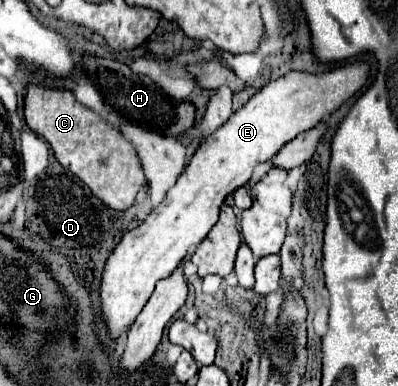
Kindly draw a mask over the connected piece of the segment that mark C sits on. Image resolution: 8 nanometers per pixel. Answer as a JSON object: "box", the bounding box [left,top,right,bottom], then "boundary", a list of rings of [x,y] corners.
{"box":[25,86,145,210],"boundary":[[[29,86],[25,96],[25,122],[51,144],[59,164],[79,176],[113,210],[127,210],[143,190],[145,176],[135,148],[115,128],[77,102],[73,92]]]}

